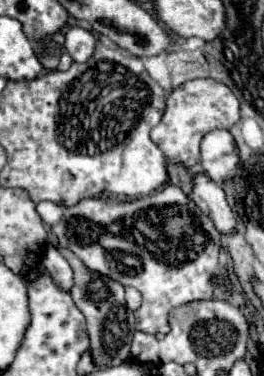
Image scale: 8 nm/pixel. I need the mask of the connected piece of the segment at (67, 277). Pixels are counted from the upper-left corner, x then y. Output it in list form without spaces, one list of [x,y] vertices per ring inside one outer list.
[[[47,246],[45,258],[43,258],[45,268],[49,270],[53,282],[63,290],[63,292],[71,292],[73,286],[73,270],[67,264],[67,260],[57,252],[55,246]]]

